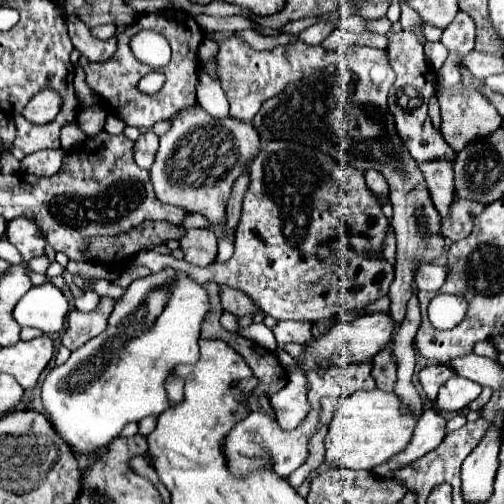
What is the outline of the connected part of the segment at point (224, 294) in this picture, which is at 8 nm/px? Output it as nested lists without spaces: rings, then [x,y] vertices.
[[[220,286],[220,304],[226,312],[234,316],[246,316],[252,312],[258,312],[260,308],[240,290],[232,290],[228,286]]]

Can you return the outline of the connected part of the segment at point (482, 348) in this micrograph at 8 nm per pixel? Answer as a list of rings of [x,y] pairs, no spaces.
[[[476,342],[474,344],[474,352],[480,354],[480,356],[488,356],[488,358],[492,356],[492,360],[498,358],[498,350],[490,342]]]

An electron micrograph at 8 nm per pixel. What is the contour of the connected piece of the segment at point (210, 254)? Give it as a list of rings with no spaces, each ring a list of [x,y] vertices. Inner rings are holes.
[[[200,228],[200,230],[186,230],[184,238],[180,240],[180,248],[184,250],[186,254],[186,260],[190,264],[196,264],[196,266],[210,266],[214,264],[216,260],[216,254],[218,254],[218,248],[216,248],[216,242],[218,238]]]

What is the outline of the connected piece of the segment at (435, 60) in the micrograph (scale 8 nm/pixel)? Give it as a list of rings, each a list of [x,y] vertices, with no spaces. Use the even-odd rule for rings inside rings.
[[[428,42],[424,46],[424,52],[428,54],[428,62],[438,68],[444,60],[446,60],[446,48],[440,44],[440,42]]]

